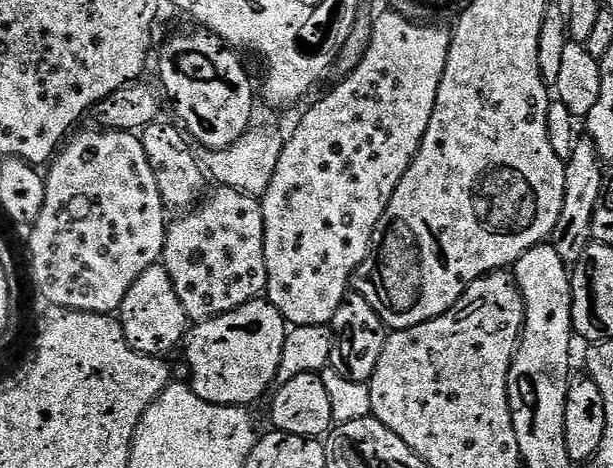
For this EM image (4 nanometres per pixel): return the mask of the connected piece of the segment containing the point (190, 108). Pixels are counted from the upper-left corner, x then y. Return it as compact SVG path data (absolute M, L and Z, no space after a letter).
M199 27L194 30L196 33L183 33L180 37L175 37L163 50L159 53L159 77L163 80L163 89L162 92L168 93L171 96L171 101L175 104L175 113L179 116L178 124L182 126L185 130L188 138L191 138L194 142L197 142L200 146L203 146L207 149L225 149L231 147L231 145L237 143L239 139L246 133L248 129L253 125L253 119L251 116L255 113L255 97L257 101L257 93L251 90L251 77L247 74L247 69L245 66L239 62L240 54L236 52L232 46L228 45L227 42L221 40L220 37L215 33L208 33L206 29Z

